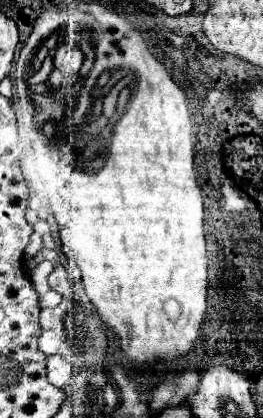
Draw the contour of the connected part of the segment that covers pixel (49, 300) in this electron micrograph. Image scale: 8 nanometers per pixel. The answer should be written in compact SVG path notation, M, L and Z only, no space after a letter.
M49 290L47 293L39 295L39 306L40 309L50 308L54 309L62 301L62 296L52 290Z

